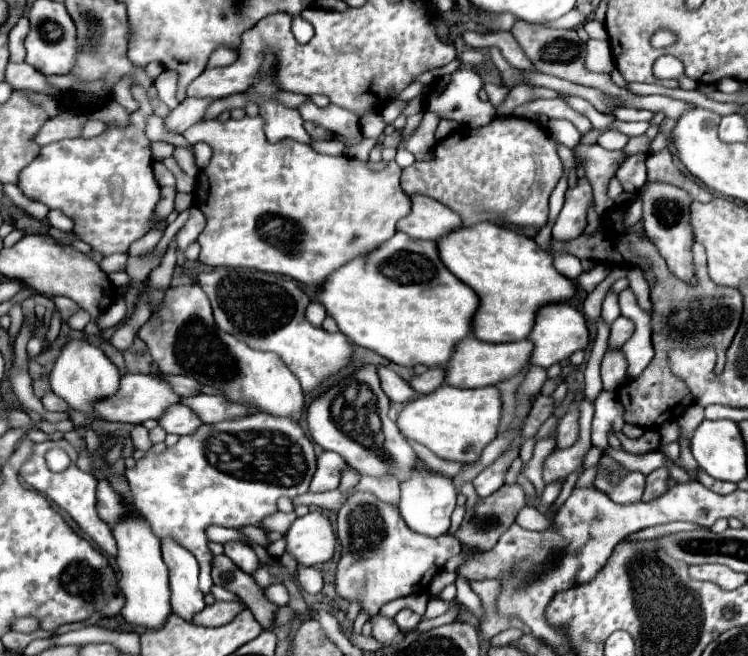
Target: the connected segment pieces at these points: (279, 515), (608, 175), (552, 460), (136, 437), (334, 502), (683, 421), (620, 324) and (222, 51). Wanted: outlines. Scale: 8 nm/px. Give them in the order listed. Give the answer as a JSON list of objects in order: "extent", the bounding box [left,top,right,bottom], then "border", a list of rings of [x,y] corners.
[{"extent":[263,510,297,534],"border":[[[295,510],[290,513],[276,511],[276,513],[268,516],[266,519],[263,520],[263,529],[266,529],[267,531],[276,531],[284,534],[297,518],[295,517],[295,515]]]},{"extent":[574,145,624,217],"border":[[[576,145],[574,155],[580,157],[580,167],[586,171],[586,179],[594,189],[594,205],[596,213],[604,217],[608,211],[614,209],[614,201],[608,199],[606,189],[618,167],[624,163],[624,151],[606,151],[600,145]]]},{"extent":[542,399,594,483],"border":[[[586,399],[580,405],[580,441],[566,449],[552,449],[552,453],[544,459],[542,477],[546,483],[556,479],[566,479],[572,471],[580,467],[582,455],[590,449],[590,425],[592,425],[594,407]]]},{"extent":[132,424,152,451],"border":[[[138,424],[138,427],[132,431],[132,441],[136,447],[144,447],[146,451],[152,449],[152,443],[148,439],[148,433],[146,433],[146,427],[144,425]]]},{"extent":[293,489,344,511],"border":[[[334,489],[334,491],[328,491],[328,493],[318,493],[318,495],[314,495],[314,493],[306,493],[306,495],[302,495],[302,497],[296,497],[293,499],[294,507],[298,507],[298,505],[320,505],[320,507],[326,507],[328,511],[338,511],[338,507],[342,505],[342,499],[344,499],[344,495],[340,493],[340,489]]]},{"extent":[676,403,704,441],"border":[[[698,403],[690,405],[690,407],[682,413],[682,417],[676,421],[678,427],[680,427],[680,435],[682,435],[686,441],[690,441],[694,429],[698,427],[698,423],[700,423],[702,419],[704,419],[704,409],[702,409]]]},{"extent":[608,315,634,351],"border":[[[620,315],[620,317],[612,323],[612,327],[610,327],[608,349],[612,349],[612,351],[622,349],[622,345],[632,337],[632,333],[634,333],[634,323],[632,323],[630,319],[626,319],[626,317]]]},{"extent":[206,46,237,69],"border":[[[222,46],[212,53],[207,63],[206,69],[218,66],[227,66],[234,63],[236,59],[237,55],[232,49]]]}]

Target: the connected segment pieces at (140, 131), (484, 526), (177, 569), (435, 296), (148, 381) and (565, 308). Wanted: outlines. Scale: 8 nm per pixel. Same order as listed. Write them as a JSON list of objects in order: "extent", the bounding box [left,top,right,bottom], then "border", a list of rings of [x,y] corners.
[{"extent":[18,85,160,255],"border":[[[133,85],[131,93],[140,103],[140,109],[132,113],[128,127],[124,129],[108,127],[104,135],[98,135],[94,139],[64,139],[58,143],[50,143],[42,147],[38,157],[18,175],[18,187],[28,199],[44,203],[48,209],[60,209],[64,215],[72,217],[76,221],[74,233],[102,255],[126,253],[130,243],[146,235],[152,229],[150,225],[152,211],[160,199],[160,187],[156,185],[150,167],[152,165],[152,155],[148,149],[150,141],[144,135],[144,119],[152,113],[152,105],[143,87]]]},{"extent":[454,485,526,549],"border":[[[504,485],[504,487],[500,487],[498,491],[494,491],[492,495],[482,497],[472,509],[468,509],[468,511],[464,513],[464,519],[462,519],[460,527],[458,527],[458,531],[454,533],[454,537],[456,537],[456,539],[460,541],[460,545],[464,545],[464,547],[490,549],[490,547],[494,547],[494,543],[498,541],[498,537],[502,535],[502,531],[506,531],[506,529],[514,523],[518,511],[520,511],[524,505],[526,505],[526,495],[524,495],[522,487],[520,487],[520,485]]]},{"extent":[162,537,204,621],"border":[[[172,537],[162,539],[162,557],[170,571],[170,603],[172,611],[190,621],[194,613],[204,609],[204,595],[198,589],[198,561]]]},{"extent":[316,231,480,367],"border":[[[400,231],[368,257],[358,257],[334,271],[326,279],[322,291],[316,293],[316,299],[336,319],[338,329],[354,345],[372,349],[378,355],[394,361],[396,365],[406,367],[446,365],[450,361],[450,355],[454,353],[456,343],[472,335],[472,319],[480,307],[478,295],[466,283],[454,277],[442,263],[436,241],[412,239]]]},{"extent":[96,375,182,423],"border":[[[124,375],[118,395],[112,395],[110,399],[98,403],[96,413],[106,421],[142,423],[146,419],[160,419],[166,413],[166,409],[180,403],[180,399],[182,397],[160,375]]]},{"extent":[528,303,590,369],"border":[[[552,303],[552,305],[542,307],[536,315],[536,323],[534,323],[534,329],[528,335],[528,339],[532,343],[536,343],[534,351],[532,351],[532,363],[540,365],[544,369],[548,369],[554,363],[560,363],[564,359],[570,359],[572,353],[584,351],[590,345],[590,333],[588,333],[584,315],[568,303]]]}]

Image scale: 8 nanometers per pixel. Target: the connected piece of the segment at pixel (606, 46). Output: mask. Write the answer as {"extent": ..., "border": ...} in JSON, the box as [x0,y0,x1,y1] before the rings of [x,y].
{"extent":[586,39,615,74],"border":[[[589,39],[586,43],[586,69],[592,72],[611,74],[615,66],[609,40]]]}

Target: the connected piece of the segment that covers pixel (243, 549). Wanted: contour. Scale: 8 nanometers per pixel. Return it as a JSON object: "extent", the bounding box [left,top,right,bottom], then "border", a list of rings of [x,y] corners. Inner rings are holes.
{"extent":[224,543,260,575],"border":[[[226,543],[224,545],[224,555],[230,557],[248,575],[252,575],[260,567],[260,561],[258,561],[256,553],[246,543]]]}

